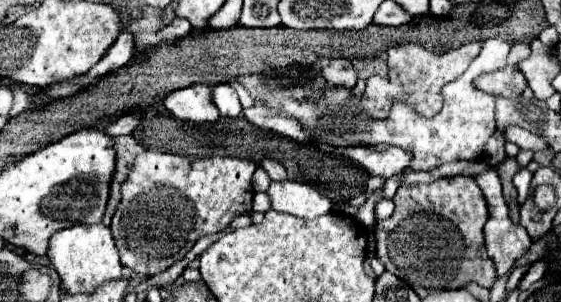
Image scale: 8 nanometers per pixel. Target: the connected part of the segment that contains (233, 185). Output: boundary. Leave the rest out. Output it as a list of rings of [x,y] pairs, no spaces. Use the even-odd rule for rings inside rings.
[[[152,149],[140,153],[132,165],[128,181],[122,185],[122,201],[110,227],[122,265],[134,269],[136,273],[152,277],[180,261],[202,235],[218,233],[226,229],[234,217],[248,215],[252,211],[254,197],[254,189],[250,187],[254,171],[256,167],[252,167],[252,163],[246,159],[232,157],[194,159]]]

